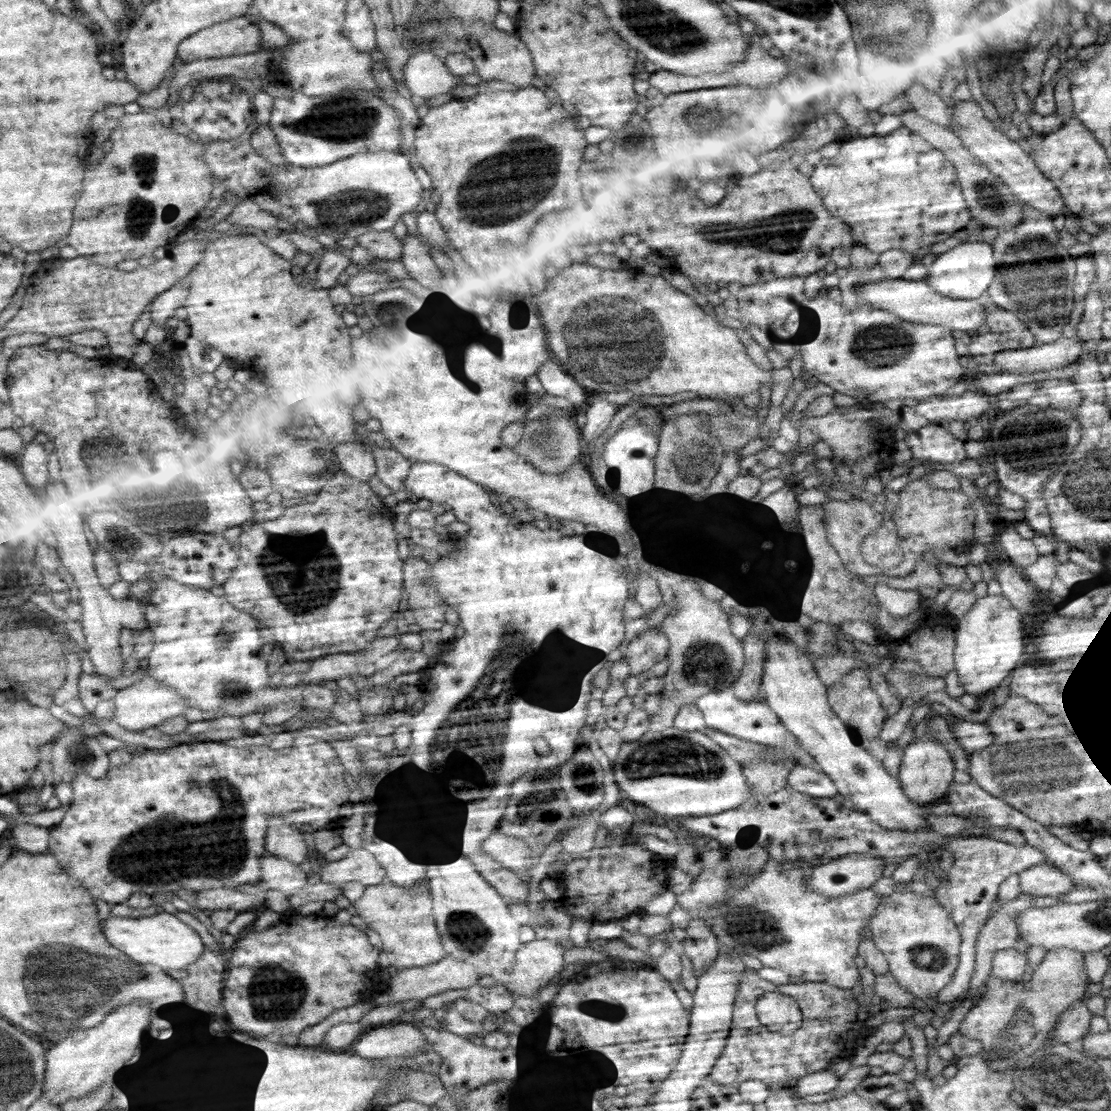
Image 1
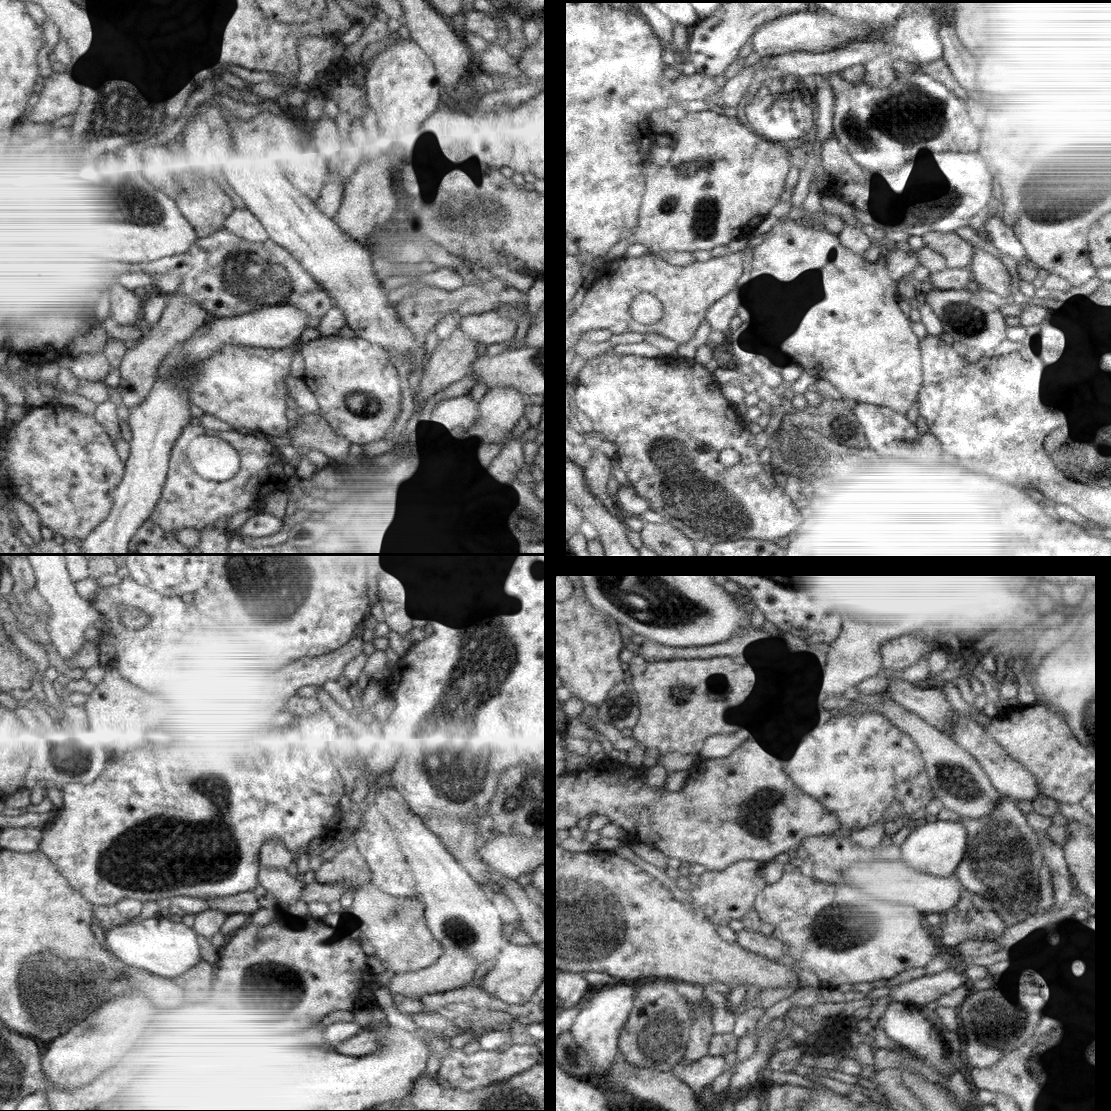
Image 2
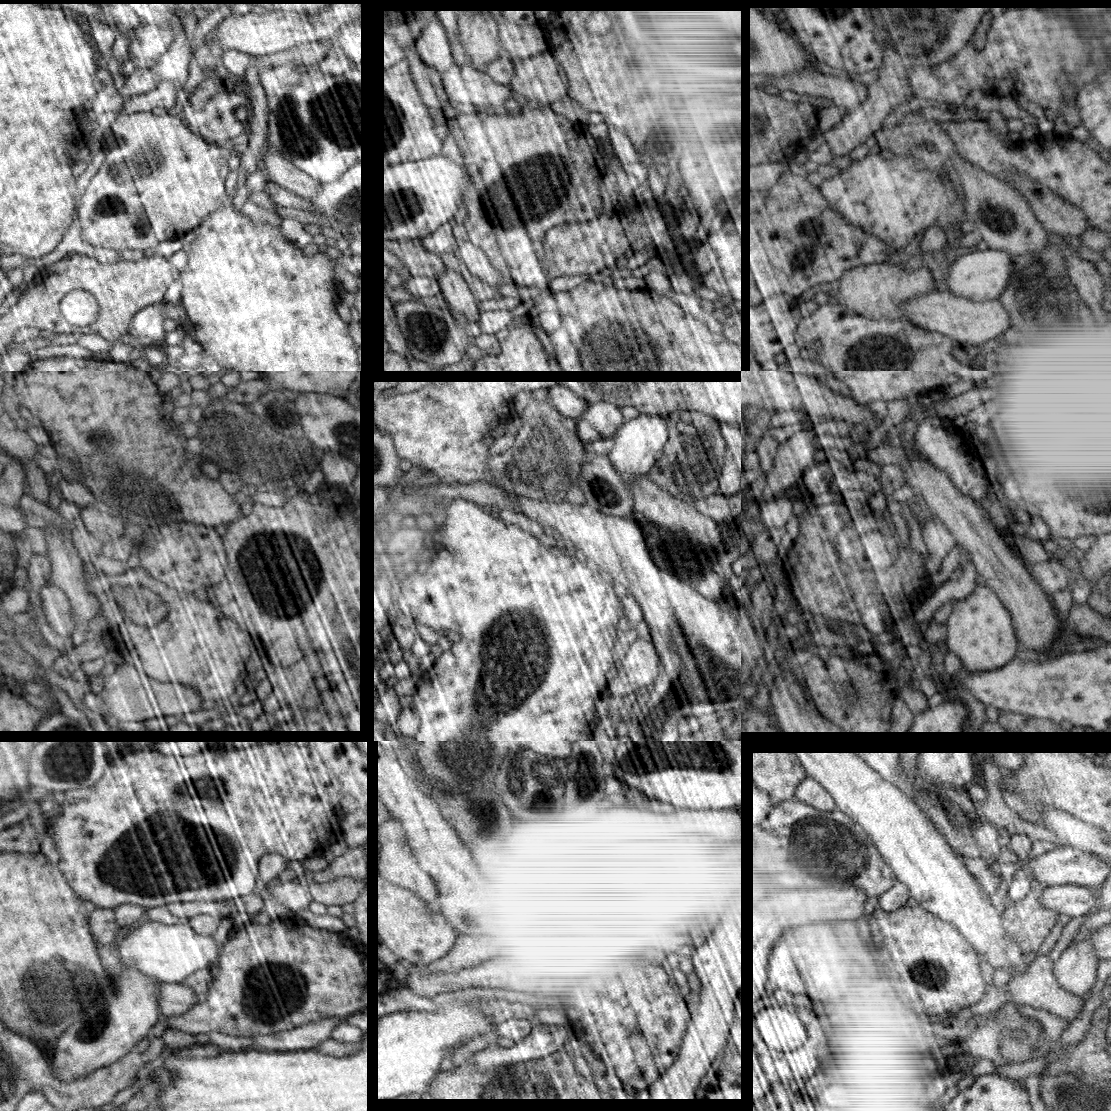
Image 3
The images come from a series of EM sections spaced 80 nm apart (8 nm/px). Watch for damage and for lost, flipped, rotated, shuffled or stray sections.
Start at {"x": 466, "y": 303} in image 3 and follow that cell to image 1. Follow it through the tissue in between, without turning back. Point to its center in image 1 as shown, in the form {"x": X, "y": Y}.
{"x": 415, "y": 255}

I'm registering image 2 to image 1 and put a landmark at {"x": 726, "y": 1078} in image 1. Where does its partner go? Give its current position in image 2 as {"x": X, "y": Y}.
{"x": 160, "y": 524}

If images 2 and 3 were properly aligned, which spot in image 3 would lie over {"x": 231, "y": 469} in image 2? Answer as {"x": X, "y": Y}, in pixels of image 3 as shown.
{"x": 800, "y": 1040}

